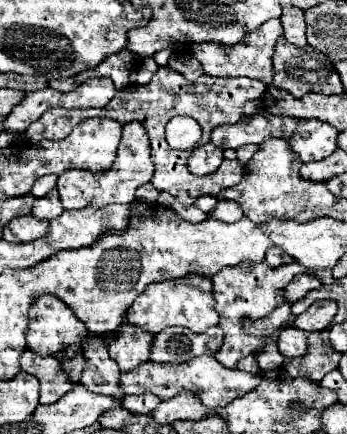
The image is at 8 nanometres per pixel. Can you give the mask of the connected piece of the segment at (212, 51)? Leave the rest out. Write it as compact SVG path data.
M272 18L266 24L262 24L260 28L256 28L254 32L246 34L242 38L242 42L238 42L230 48L222 48L220 44L192 44L190 54L196 60L200 60L204 72L210 76L248 76L248 78L258 78L264 84L270 84L274 80L272 54L274 54L276 42L282 36L284 36L284 32L282 32L280 18Z

